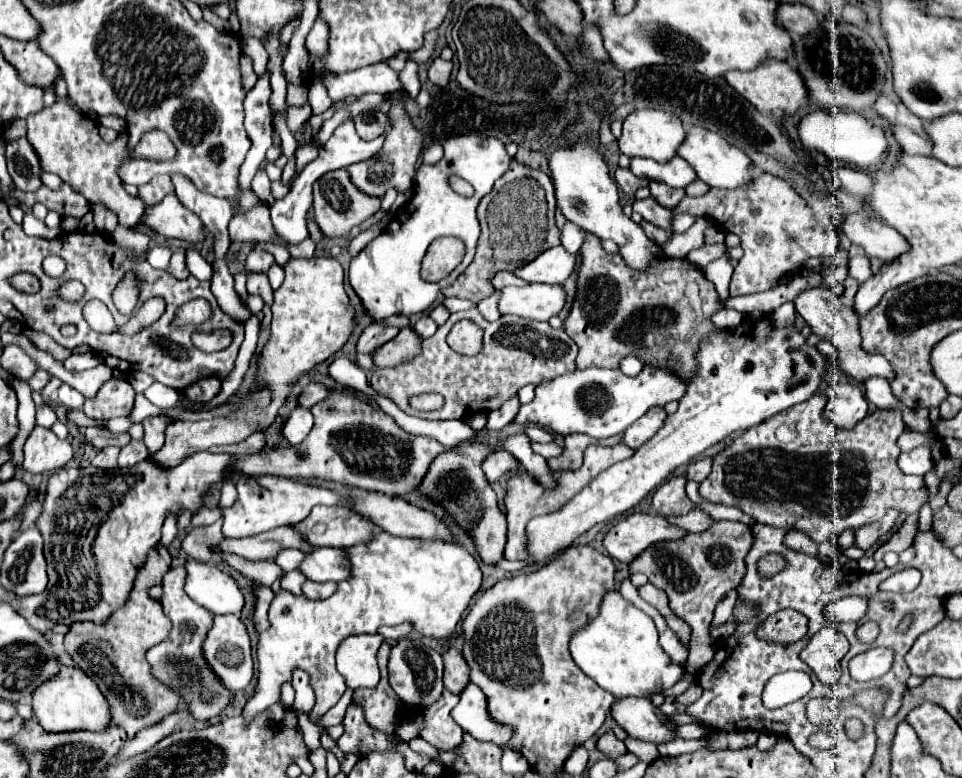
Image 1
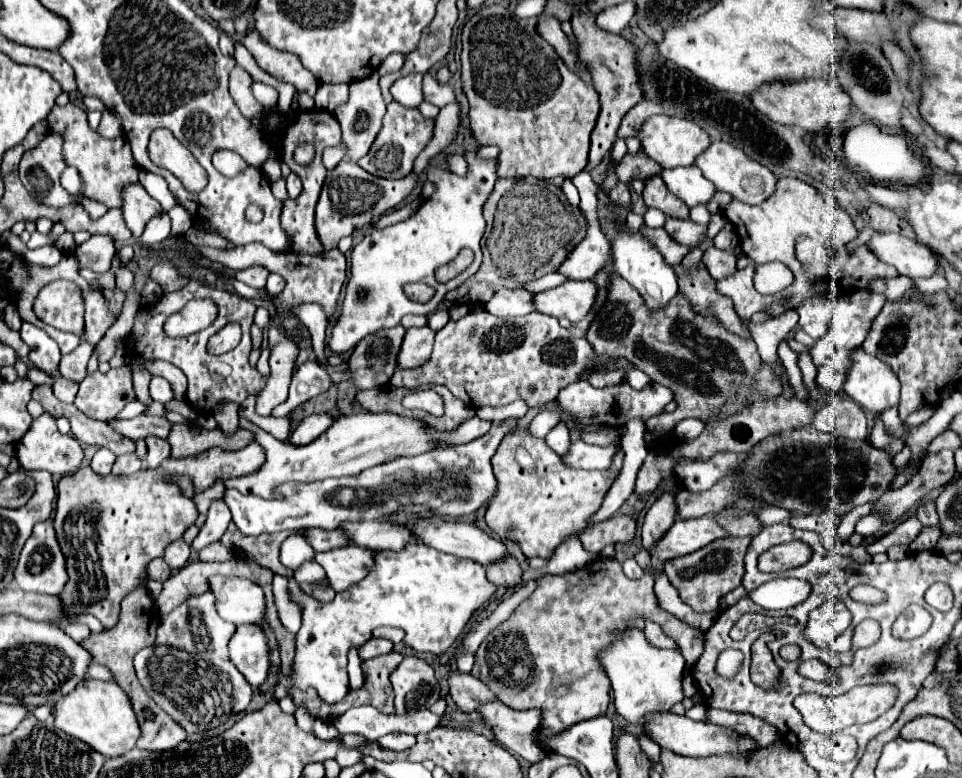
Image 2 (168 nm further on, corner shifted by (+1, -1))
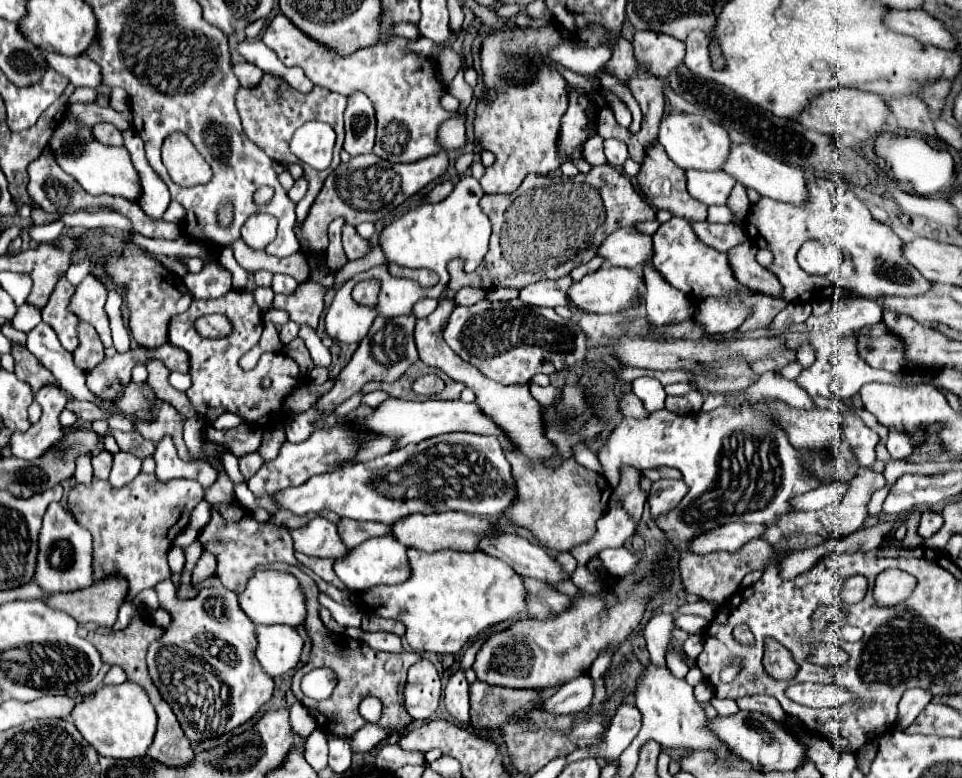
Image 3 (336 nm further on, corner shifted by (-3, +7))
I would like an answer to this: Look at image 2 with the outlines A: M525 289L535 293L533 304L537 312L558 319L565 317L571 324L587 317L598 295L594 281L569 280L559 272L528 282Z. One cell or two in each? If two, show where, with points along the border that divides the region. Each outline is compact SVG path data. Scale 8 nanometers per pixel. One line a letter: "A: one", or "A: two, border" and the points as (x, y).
A: two, border (568, 280), (553, 288), (535, 294)

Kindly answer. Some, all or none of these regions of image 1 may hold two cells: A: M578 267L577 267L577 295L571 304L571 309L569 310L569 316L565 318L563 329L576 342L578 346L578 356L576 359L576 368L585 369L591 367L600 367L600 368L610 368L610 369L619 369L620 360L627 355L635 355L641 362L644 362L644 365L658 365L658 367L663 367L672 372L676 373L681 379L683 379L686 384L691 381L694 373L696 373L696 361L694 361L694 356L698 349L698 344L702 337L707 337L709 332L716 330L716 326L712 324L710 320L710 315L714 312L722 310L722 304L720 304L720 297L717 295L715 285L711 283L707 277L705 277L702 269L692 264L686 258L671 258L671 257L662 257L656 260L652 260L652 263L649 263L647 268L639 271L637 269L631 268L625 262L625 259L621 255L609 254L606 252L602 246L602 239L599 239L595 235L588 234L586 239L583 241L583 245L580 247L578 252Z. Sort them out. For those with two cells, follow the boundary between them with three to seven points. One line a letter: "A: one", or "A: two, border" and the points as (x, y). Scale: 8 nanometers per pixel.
A: one

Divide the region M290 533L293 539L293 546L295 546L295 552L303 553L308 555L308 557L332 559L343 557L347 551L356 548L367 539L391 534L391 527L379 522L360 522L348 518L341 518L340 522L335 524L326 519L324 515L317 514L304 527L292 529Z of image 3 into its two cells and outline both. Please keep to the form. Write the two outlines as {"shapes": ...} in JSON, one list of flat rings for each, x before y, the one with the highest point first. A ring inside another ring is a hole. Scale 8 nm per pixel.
{"shapes":[[[317,514,304,527,290,530,295,552,308,557,332,559,343,557,349,549,341,541,335,523]],[[341,518,336,524,337,533,347,549,356,548,360,543,373,537,383,537,391,534,391,527,379,522,360,522]]]}

